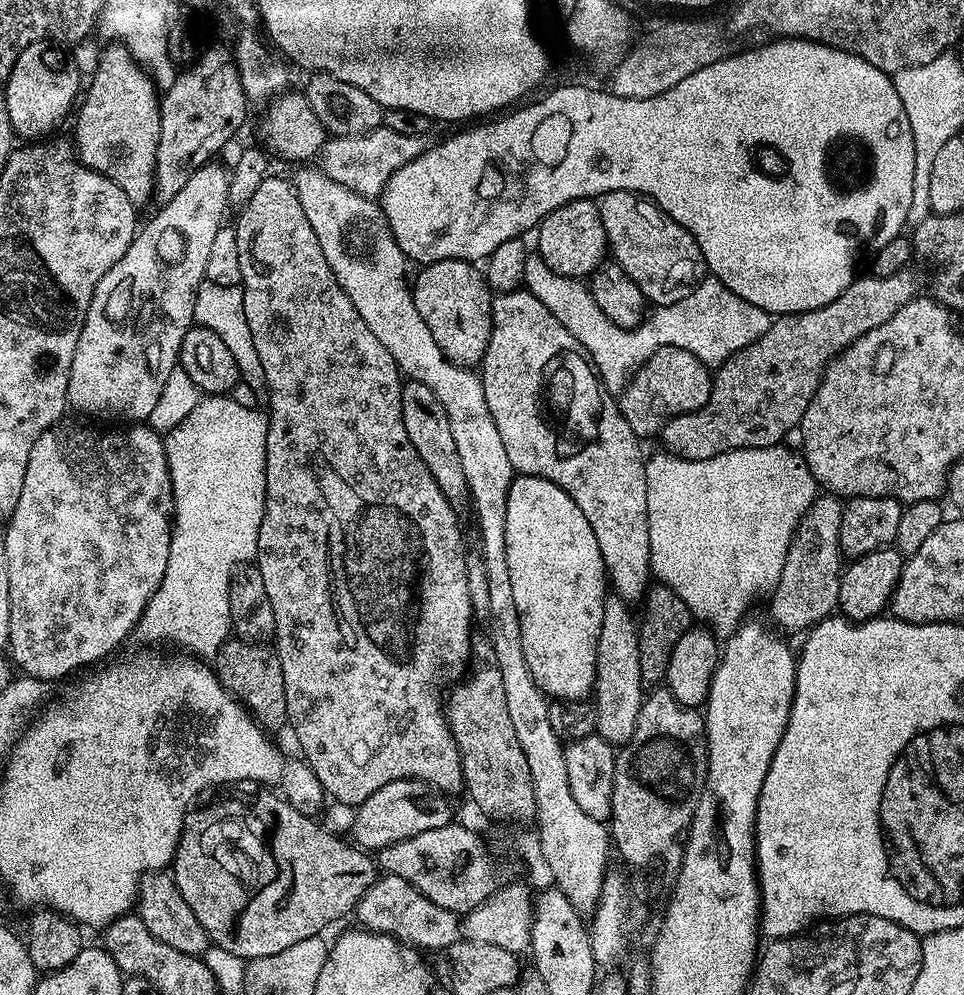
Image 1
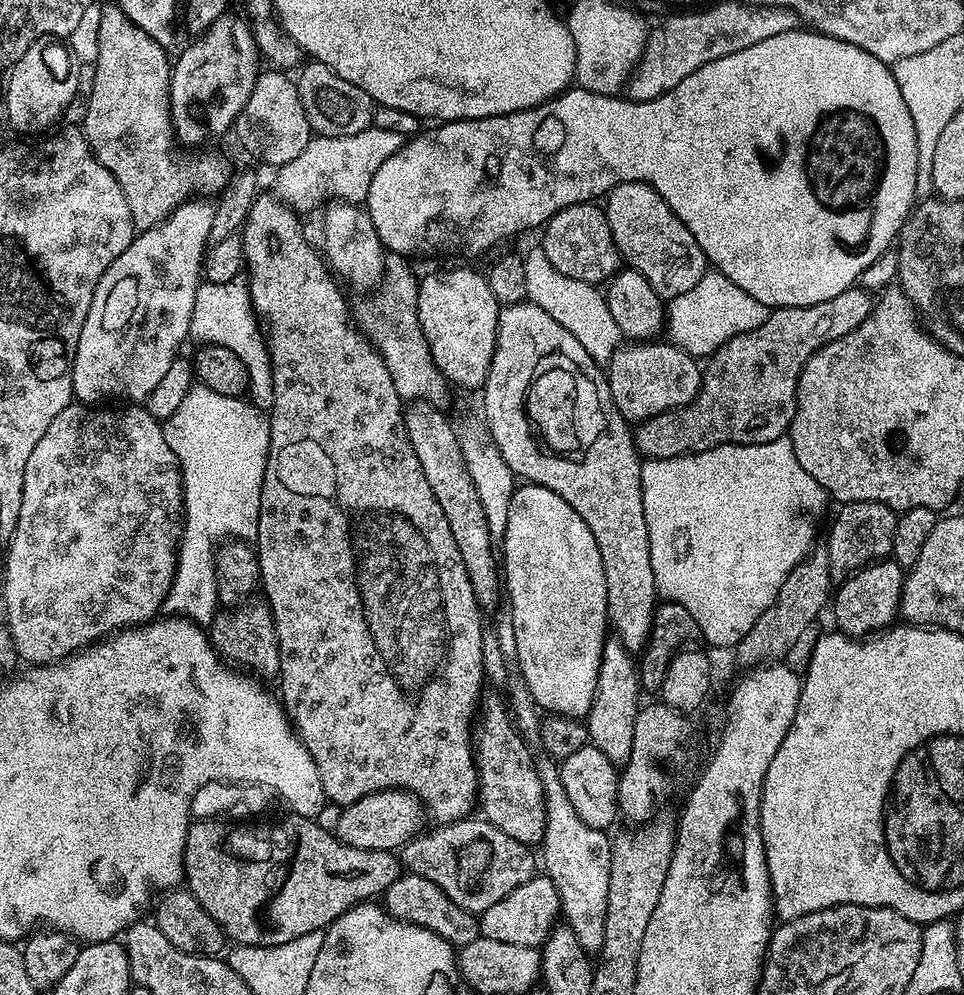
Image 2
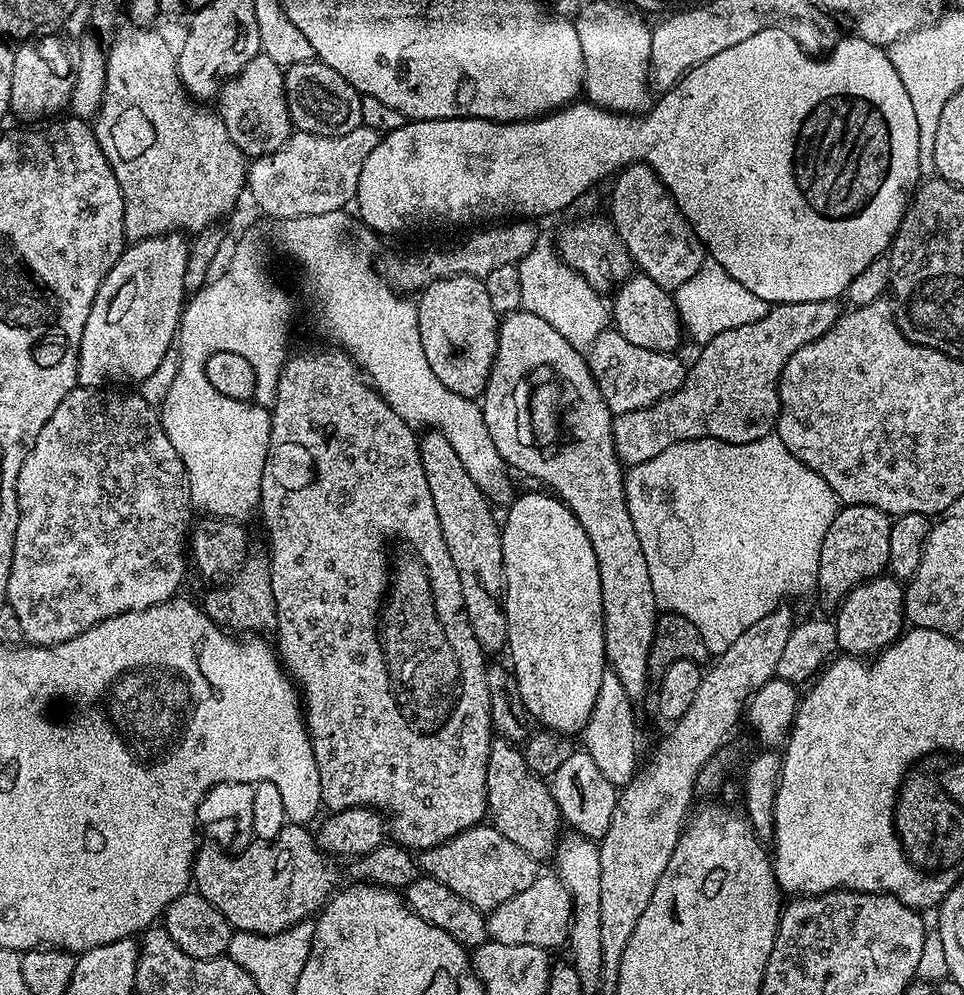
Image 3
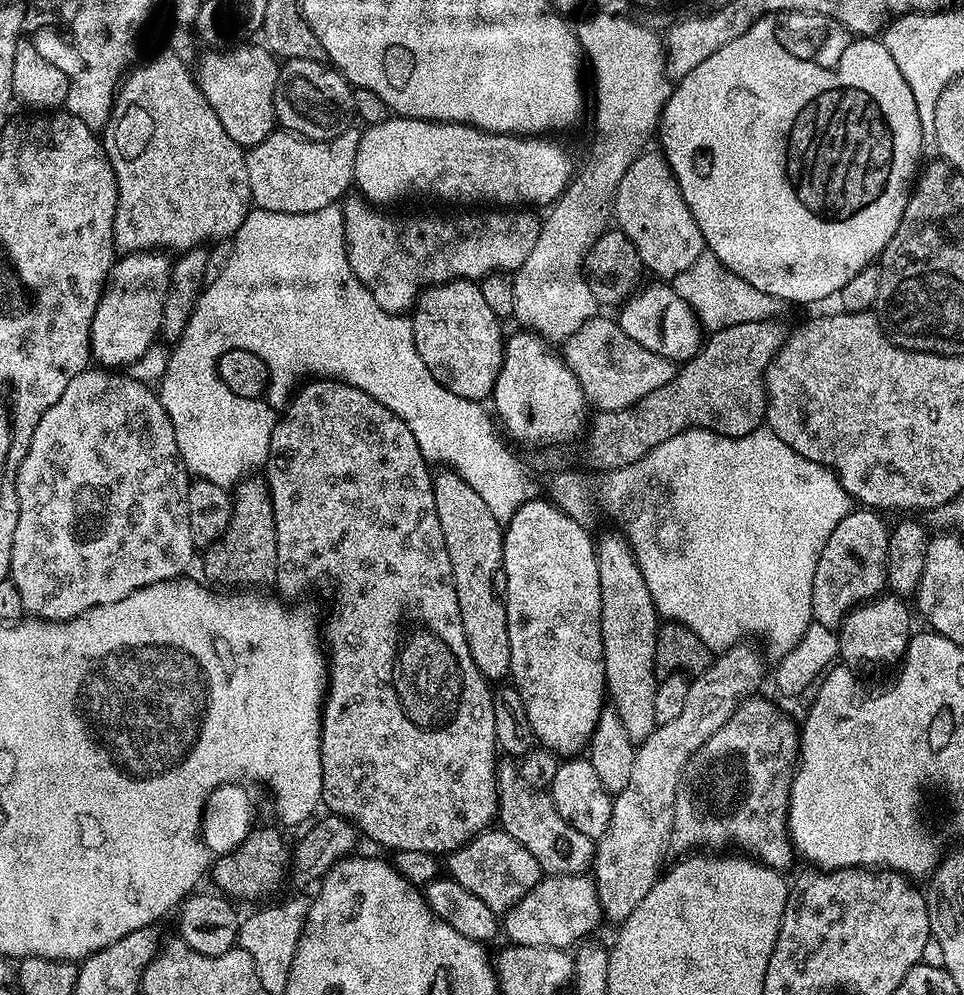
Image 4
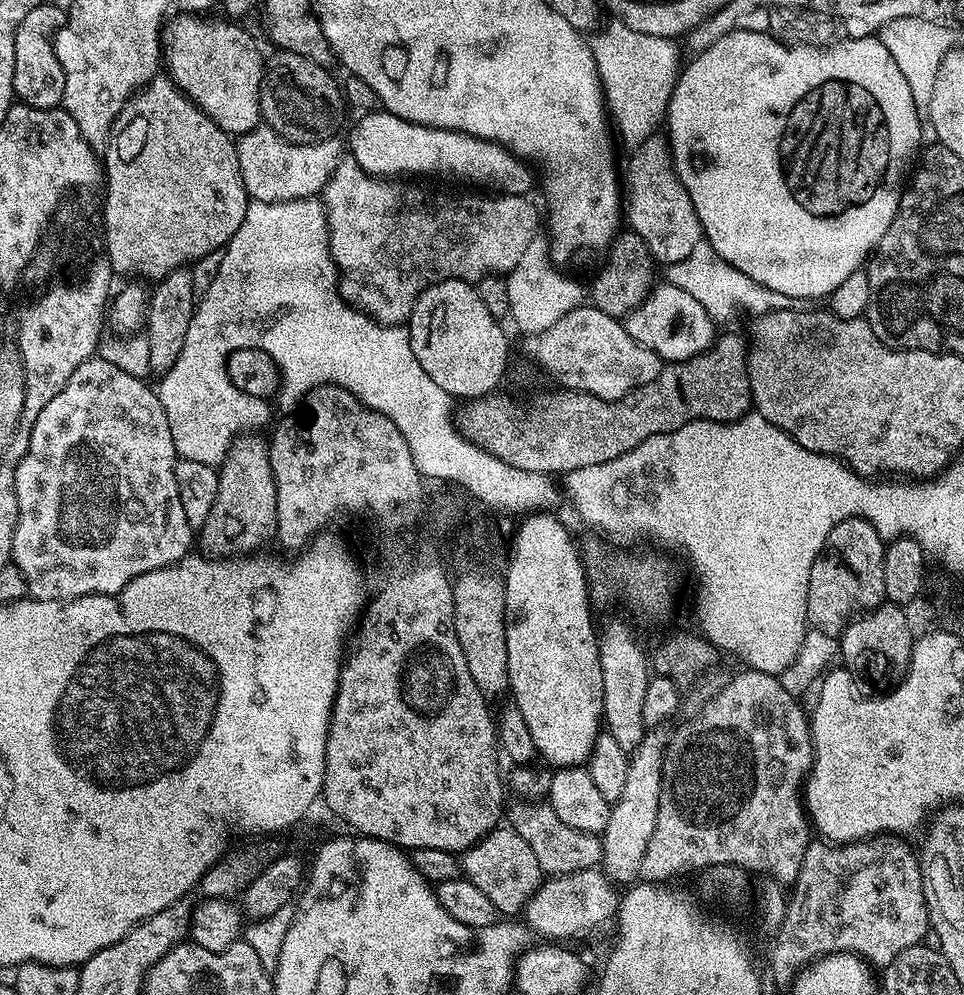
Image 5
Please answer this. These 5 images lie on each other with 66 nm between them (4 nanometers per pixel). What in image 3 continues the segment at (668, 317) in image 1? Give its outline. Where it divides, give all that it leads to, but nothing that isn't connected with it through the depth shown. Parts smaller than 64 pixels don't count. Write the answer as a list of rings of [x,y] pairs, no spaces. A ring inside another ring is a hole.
[[[544,234],[537,235],[534,250],[530,250],[530,254],[520,260],[518,279],[522,286],[521,309],[538,314],[538,318],[546,318],[546,322],[550,322],[550,326],[554,326],[554,330],[558,330],[558,334],[562,334],[562,338],[566,338],[566,342],[570,342],[575,348],[591,346],[598,334],[602,334],[609,327],[610,308],[605,301],[604,304],[600,301],[603,300],[601,293],[594,291],[586,278],[582,278],[576,269],[561,260],[557,245],[553,241],[551,244]],[[711,258],[705,259],[694,278],[682,282],[682,286],[674,290],[674,299],[683,331],[687,335],[689,332],[700,346],[708,344],[710,338],[722,334],[722,330],[756,324],[758,318],[766,318],[770,307],[766,301],[758,298],[758,294],[746,290],[742,282],[734,282],[734,278],[730,278],[730,274],[726,274],[726,270],[722,270],[722,266],[718,266],[718,262]]]

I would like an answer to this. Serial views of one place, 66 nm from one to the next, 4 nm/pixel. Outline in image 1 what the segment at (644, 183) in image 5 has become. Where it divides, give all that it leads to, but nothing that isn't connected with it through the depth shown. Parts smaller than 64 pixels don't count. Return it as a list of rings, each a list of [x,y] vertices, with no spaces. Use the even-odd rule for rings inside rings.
[[[607,192],[598,203],[611,259],[634,278],[649,305],[682,302],[705,279],[706,265],[698,242],[649,197],[634,192]]]

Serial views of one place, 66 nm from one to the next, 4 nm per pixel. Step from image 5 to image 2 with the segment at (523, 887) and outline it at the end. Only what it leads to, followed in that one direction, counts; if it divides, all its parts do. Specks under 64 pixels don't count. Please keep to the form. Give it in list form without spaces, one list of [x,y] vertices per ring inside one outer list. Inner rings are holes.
[[[472,819],[442,824],[433,827],[433,832],[413,836],[402,849],[402,864],[408,872],[430,878],[462,910],[481,914],[518,886],[530,882],[537,875],[538,860],[532,857],[529,845],[502,834],[489,820]]]

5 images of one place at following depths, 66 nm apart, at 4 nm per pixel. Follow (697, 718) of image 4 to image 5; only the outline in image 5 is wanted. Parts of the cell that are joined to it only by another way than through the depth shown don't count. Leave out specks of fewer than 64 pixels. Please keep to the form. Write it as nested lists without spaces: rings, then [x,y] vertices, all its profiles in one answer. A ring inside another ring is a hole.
[[[664,730],[645,731],[642,746],[638,746],[636,753],[633,753],[629,759],[622,798],[618,798],[611,805],[610,822],[602,834],[604,842],[602,872],[616,886],[635,885],[644,871],[646,850],[654,838],[660,809],[660,794],[665,786],[664,766],[666,753],[669,751],[667,748],[668,736]]]

